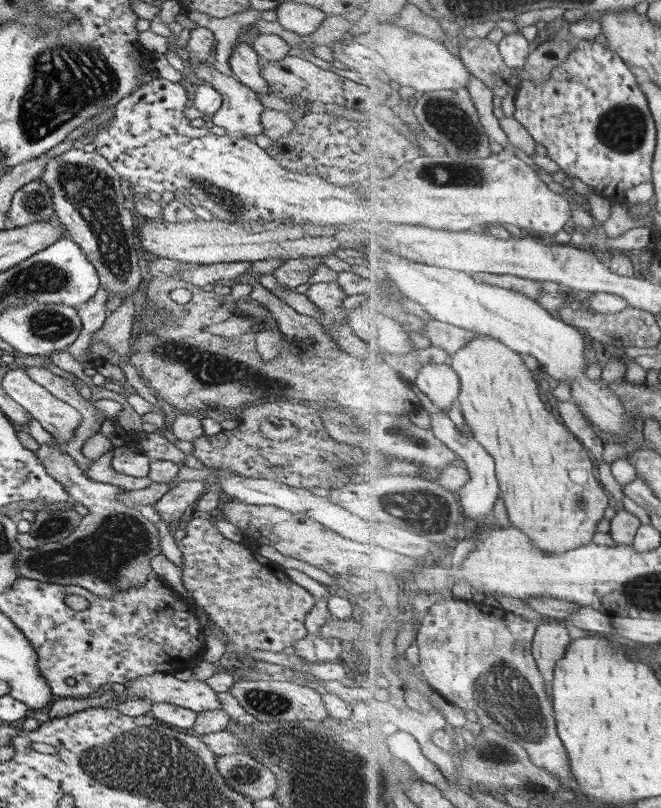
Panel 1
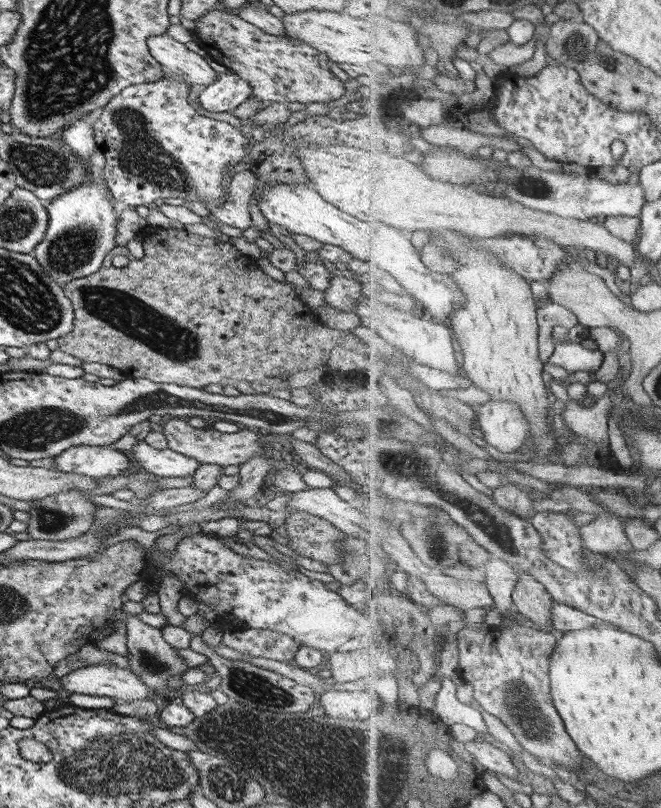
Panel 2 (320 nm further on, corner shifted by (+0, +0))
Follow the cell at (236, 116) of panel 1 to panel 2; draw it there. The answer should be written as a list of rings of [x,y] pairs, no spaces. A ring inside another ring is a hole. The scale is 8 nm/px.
[[[167,33],[148,36],[146,47],[149,54],[173,75],[187,83],[207,86],[216,79],[213,71],[202,56],[189,51],[181,42],[175,41]]]

